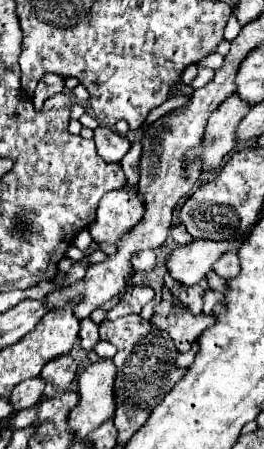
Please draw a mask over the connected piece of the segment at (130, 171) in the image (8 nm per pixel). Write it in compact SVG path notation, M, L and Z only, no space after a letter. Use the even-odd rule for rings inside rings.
M140 141L132 143L130 150L121 160L123 172L127 178L127 183L132 186L138 186L140 169L139 160L142 154L142 145Z

